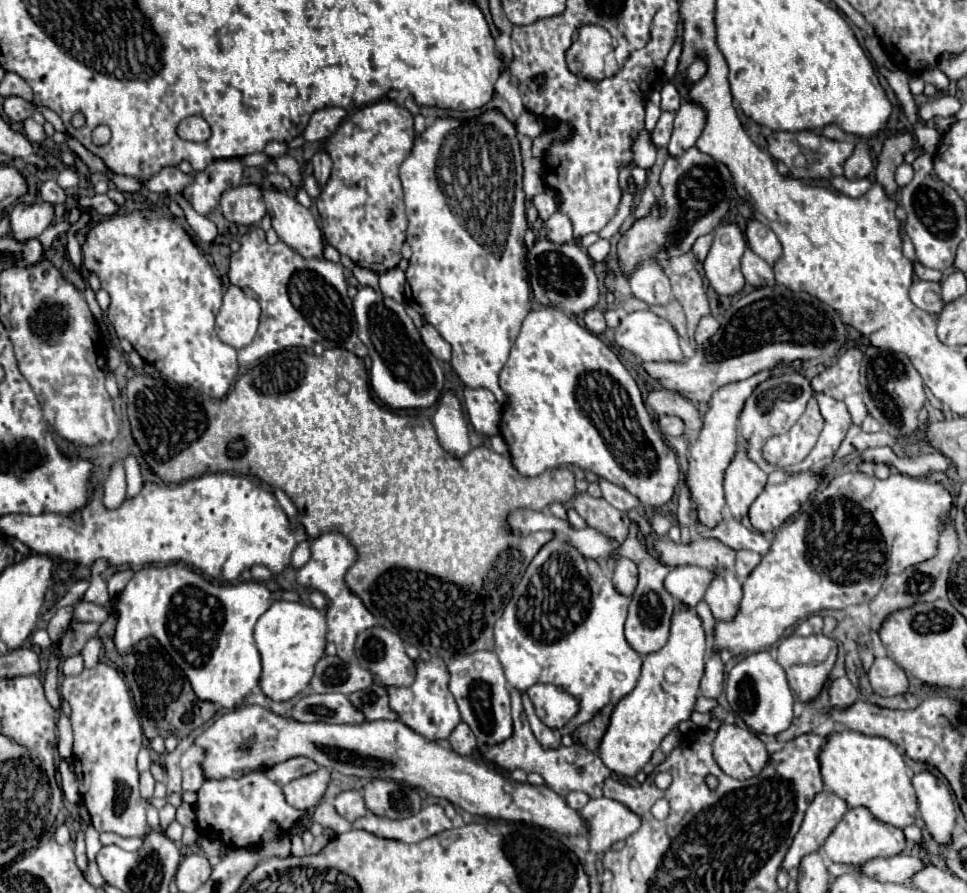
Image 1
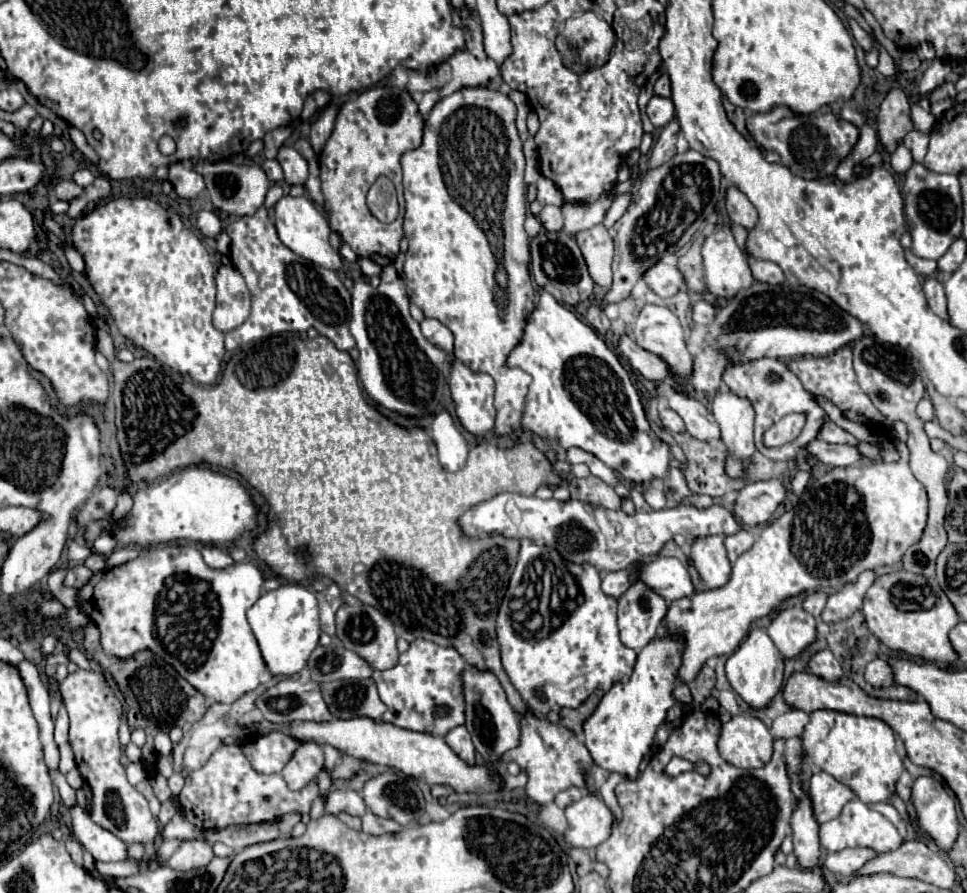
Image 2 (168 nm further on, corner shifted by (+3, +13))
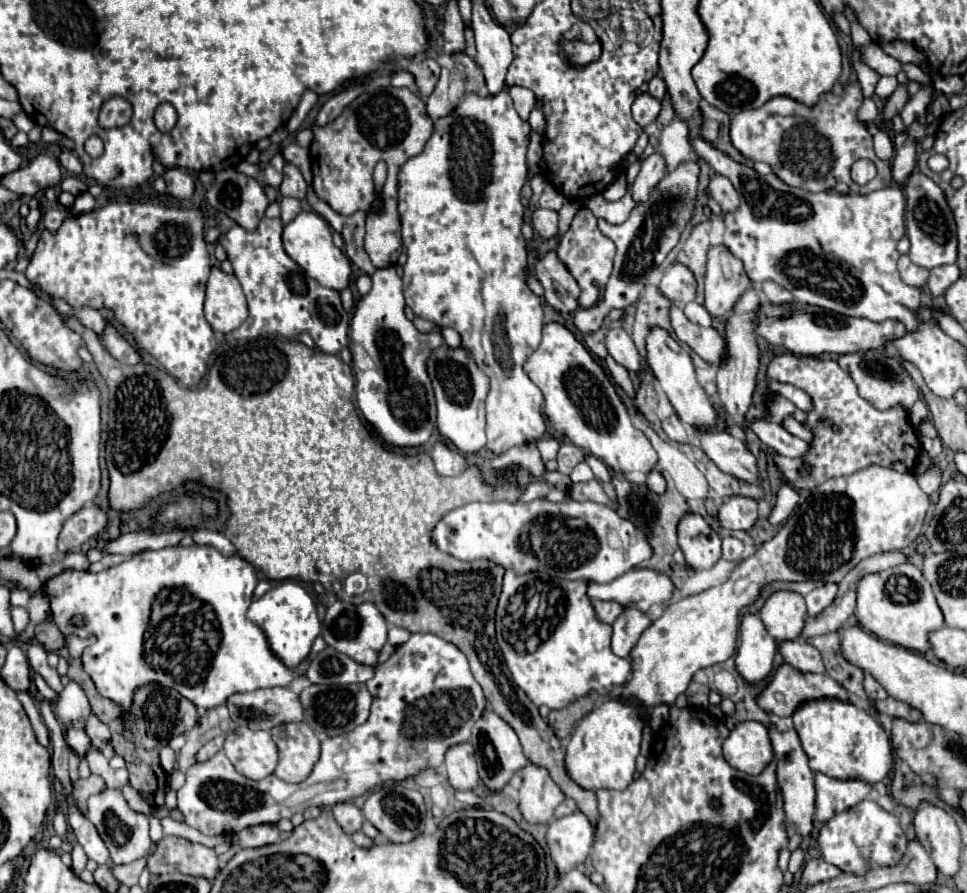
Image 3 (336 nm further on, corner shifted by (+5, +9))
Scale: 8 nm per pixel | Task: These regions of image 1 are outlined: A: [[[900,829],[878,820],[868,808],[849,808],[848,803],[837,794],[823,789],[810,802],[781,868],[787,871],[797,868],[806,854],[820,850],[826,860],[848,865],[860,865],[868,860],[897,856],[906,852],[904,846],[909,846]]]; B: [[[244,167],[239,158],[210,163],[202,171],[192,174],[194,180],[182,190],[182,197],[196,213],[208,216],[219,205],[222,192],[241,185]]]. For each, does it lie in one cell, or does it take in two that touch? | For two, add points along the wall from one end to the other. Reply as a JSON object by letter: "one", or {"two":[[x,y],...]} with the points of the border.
{"A":{"two":[[849,808],[825,838],[821,850]]},"B":"one"}

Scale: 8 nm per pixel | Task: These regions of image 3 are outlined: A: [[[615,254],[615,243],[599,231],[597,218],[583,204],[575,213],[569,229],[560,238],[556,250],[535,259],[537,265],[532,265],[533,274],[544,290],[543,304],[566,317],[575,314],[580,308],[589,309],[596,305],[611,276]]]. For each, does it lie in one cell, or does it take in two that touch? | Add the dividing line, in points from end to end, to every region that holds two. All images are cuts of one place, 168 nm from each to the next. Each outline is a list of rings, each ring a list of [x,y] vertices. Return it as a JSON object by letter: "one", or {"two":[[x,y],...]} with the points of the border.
{"A":{"two":[[556,250],[556,257],[568,270],[579,288],[577,301],[580,307]]}}

